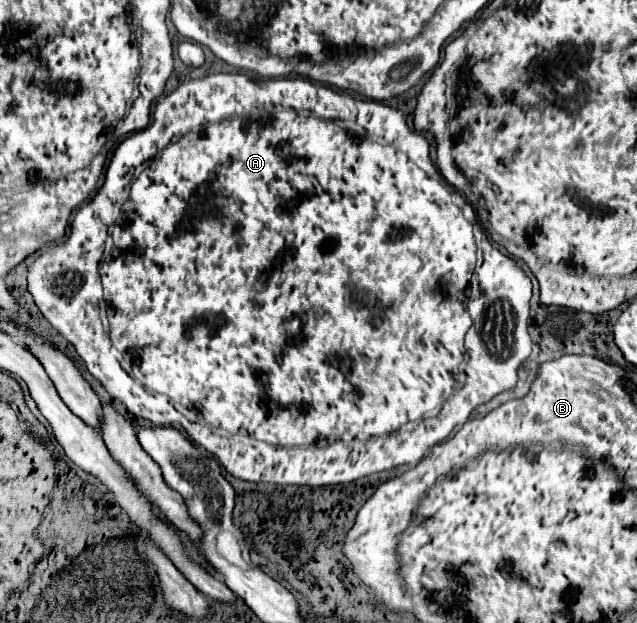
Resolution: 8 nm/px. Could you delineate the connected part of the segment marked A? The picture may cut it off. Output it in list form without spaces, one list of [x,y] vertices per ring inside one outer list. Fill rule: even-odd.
[[[220,72],[220,74],[210,74],[210,76],[204,76],[204,78],[198,78],[198,80],[188,80],[188,82],[184,82],[184,84],[180,84],[180,86],[178,86],[178,88],[176,88],[176,90],[174,90],[174,92],[172,92],[172,94],[168,94],[168,96],[164,96],[164,98],[162,98],[162,100],[160,100],[160,102],[158,102],[158,104],[156,104],[156,108],[154,108],[154,116],[152,116],[152,124],[150,124],[150,126],[148,126],[148,128],[144,128],[144,130],[140,130],[140,132],[134,132],[134,134],[130,134],[130,136],[128,136],[128,138],[126,138],[126,140],[124,140],[124,142],[122,142],[122,144],[120,144],[120,146],[118,146],[118,148],[116,148],[116,152],[114,152],[114,156],[112,156],[112,160],[110,160],[110,166],[108,166],[108,170],[106,170],[106,180],[104,180],[104,184],[102,184],[102,188],[100,188],[100,190],[98,190],[98,194],[96,194],[96,196],[94,196],[94,198],[92,198],[92,200],[90,200],[90,202],[86,202],[86,204],[82,204],[82,206],[80,206],[80,208],[78,208],[78,212],[76,212],[76,214],[74,214],[74,220],[72,220],[72,232],[70,232],[70,236],[68,236],[68,240],[66,240],[66,242],[64,242],[64,244],[52,244],[52,246],[46,246],[46,248],[42,248],[42,250],[38,250],[38,252],[36,252],[36,254],[34,254],[34,260],[32,260],[32,264],[30,264],[30,270],[28,270],[28,290],[30,290],[30,294],[32,294],[32,298],[34,298],[34,302],[36,302],[36,306],[38,306],[38,308],[40,308],[40,312],[42,312],[42,314],[44,314],[44,318],[46,318],[46,320],[48,320],[48,322],[50,322],[50,324],[52,324],[52,326],[54,326],[54,328],[56,328],[56,330],[58,330],[58,332],[60,332],[60,334],[62,334],[62,336],[64,336],[64,338],[66,338],[66,340],[68,340],[68,342],[70,342],[70,344],[72,344],[72,346],[74,346],[74,348],[76,348],[76,352],[78,352],[78,354],[80,354],[80,358],[82,358],[82,360],[84,360],[84,362],[86,362],[86,368],[88,368],[88,372],[90,372],[90,374],[92,374],[92,376],[94,376],[94,378],[98,378],[98,380],[100,380],[100,382],[102,382],[102,386],[104,386],[104,388],[106,388],[106,390],[108,390],[108,392],[110,392],[110,394],[112,394],[112,396],[114,396],[114,398],[118,398],[118,400],[120,400],[120,402],[122,402],[122,404],[124,404],[124,406],[126,406],[126,408],[128,408],[128,412],[130,412],[130,414],[132,414],[132,416],[136,416],[136,418],[144,418],[144,420],[150,420],[150,422],[152,422],[152,424],[154,424],[154,426],[174,426],[174,428],[178,428],[178,430],[180,430],[180,428],[182,428],[182,430],[184,430],[184,432],[186,432],[186,436],[188,436],[188,438],[190,438],[190,440],[192,440],[192,442],[194,442],[194,444],[200,444],[200,446],[204,446],[204,448],[206,448],[206,450],[208,450],[208,452],[210,452],[210,454],[214,454],[214,456],[216,456],[216,458],[218,458],[218,460],[220,460],[220,464],[222,464],[222,466],[224,466],[224,468],[226,468],[226,472],[228,472],[228,474],[230,474],[230,476],[234,476],[234,478],[240,478],[240,480],[248,480],[248,482],[270,482],[270,484],[300,484],[300,486],[304,486],[304,484],[308,484],[308,486],[328,486],[328,484],[342,484],[342,482],[352,482],[352,480],[358,480],[358,478],[362,478],[362,476],[368,476],[368,474],[374,474],[374,472],[382,472],[382,471],[385,471],[385,470],[390,470],[390,469],[392,469],[392,468],[395,468],[395,467],[397,467],[397,466],[402,466],[402,474],[403,474],[403,473],[404,473],[404,472],[406,472],[406,471],[407,471],[407,470],[409,470],[409,469],[411,469],[411,468],[412,468],[412,467],[413,467],[413,468],[414,468],[414,467],[415,467],[415,466],[416,466],[416,465],[417,465],[417,464],[418,464],[418,463],[419,463],[419,462],[420,462],[420,460],[422,460],[422,458],[425,458],[425,457],[426,457],[426,454],[430,454],[430,450],[432,450],[432,446],[435,446],[435,445],[436,445],[436,444],[442,444],[442,442],[446,442],[446,440],[450,440],[450,438],[452,438],[452,436],[454,436],[454,434],[456,434],[456,432],[459,432],[459,431],[460,431],[460,430],[461,430],[461,429],[462,429],[462,427],[463,427],[463,426],[464,426],[464,424],[465,424],[465,423],[466,423],[466,422],[468,422],[468,421],[470,421],[470,420],[476,420],[476,418],[484,418],[484,416],[486,416],[486,414],[489,414],[489,413],[490,413],[490,412],[491,412],[491,411],[492,411],[492,410],[494,410],[494,408],[498,408],[498,406],[502,406],[502,404],[506,404],[506,402],[510,402],[510,400],[520,400],[520,398],[524,398],[524,396],[526,396],[526,394],[528,394],[528,392],[530,392],[530,388],[531,388],[531,385],[532,385],[532,383],[533,383],[533,382],[534,382],[534,380],[535,380],[535,379],[536,379],[536,377],[537,377],[537,374],[538,374],[538,370],[539,370],[539,366],[538,366],[538,368],[536,368],[536,360],[530,360],[530,356],[532,356],[532,340],[530,340],[530,337],[531,337],[531,336],[530,336],[530,334],[528,334],[528,302],[530,302],[530,296],[532,296],[532,284],[530,284],[530,278],[528,278],[528,276],[526,276],[526,274],[524,274],[524,272],[522,272],[522,268],[520,268],[520,266],[518,266],[518,264],[516,264],[516,262],[514,262],[514,260],[512,260],[512,258],[508,258],[508,256],[504,256],[504,254],[502,254],[502,252],[500,252],[500,250],[498,250],[498,248],[494,248],[494,246],[492,246],[492,244],[490,244],[490,240],[488,240],[488,238],[486,238],[486,234],[484,234],[484,230],[482,230],[482,226],[480,226],[480,224],[478,224],[478,220],[476,220],[476,214],[474,214],[474,210],[473,210],[473,209],[472,209],[472,207],[471,207],[471,205],[470,205],[470,204],[468,204],[468,203],[467,203],[467,202],[466,202],[466,200],[465,200],[465,198],[462,198],[462,196],[460,196],[460,194],[458,194],[458,192],[456,192],[456,190],[455,190],[455,188],[453,188],[453,187],[452,187],[452,186],[451,186],[451,185],[448,185],[448,186],[446,186],[446,184],[444,184],[444,183],[445,183],[445,180],[444,180],[444,179],[443,179],[443,177],[442,177],[442,175],[441,175],[441,174],[440,174],[440,172],[439,172],[439,171],[438,171],[438,169],[437,169],[437,168],[436,168],[436,166],[434,166],[434,164],[432,164],[432,160],[430,160],[430,144],[428,144],[428,140],[426,140],[426,138],[424,138],[424,136],[422,136],[422,134],[420,134],[420,132],[410,132],[410,128],[408,128],[408,126],[406,126],[406,120],[404,120],[404,116],[402,116],[402,112],[400,112],[400,110],[396,110],[396,108],[390,108],[390,106],[386,106],[386,104],[382,104],[382,102],[376,102],[376,100],[358,100],[358,98],[354,98],[354,96],[350,96],[350,94],[344,94],[344,92],[334,92],[334,90],[332,90],[332,88],[328,88],[328,86],[322,86],[322,84],[312,84],[312,82],[310,82],[310,80],[306,80],[306,78],[292,78],[292,76],[290,76],[290,78],[268,78],[268,80],[264,80],[264,78],[254,78],[254,76],[248,76],[248,74],[228,74],[228,72]],[[148,160],[152,160],[152,162],[150,162],[150,164],[148,164],[148,166],[146,166],[146,168],[144,168],[144,170],[142,170],[142,174],[140,174],[140,176],[138,176],[138,178],[136,178],[136,182],[134,182],[134,184],[132,184],[132,186],[130,186],[130,194],[128,194],[128,184],[130,184],[130,182],[132,182],[132,176],[134,176],[134,170],[136,170],[136,166],[140,166],[140,164],[142,164],[142,162],[146,162],[146,161],[148,161]],[[112,225],[114,225],[114,234],[112,234],[112,236],[114,236],[114,246],[112,246],[112,250],[110,250],[110,254],[108,254],[108,256],[106,256],[106,258],[104,258],[104,264],[102,264],[102,276],[100,276],[100,262],[102,262],[102,259],[103,259],[103,254],[104,254],[104,242],[106,242],[106,238],[107,238],[107,237],[108,237],[108,235],[109,235],[109,228],[110,228],[110,226],[112,226]],[[108,300],[112,300],[112,302],[114,302],[114,304],[110,304],[110,306],[114,306],[114,308],[112,308],[112,316],[108,316],[108,320],[107,320],[107,309],[108,309],[108,307],[107,307],[107,304],[106,304],[106,302],[108,302]],[[110,320],[112,320],[112,322],[118,322],[118,320],[120,320],[120,328],[122,328],[122,330],[124,330],[124,332],[120,332],[120,344],[122,344],[122,350],[124,350],[124,351],[113,351],[113,349],[112,349],[112,346],[114,346],[114,344],[108,344],[108,338],[110,338],[110,329],[109,329],[109,328],[108,328],[108,322],[110,322]],[[512,390],[520,390],[520,398],[510,398],[510,396],[508,396],[508,394],[510,394],[510,392],[512,392]]]

